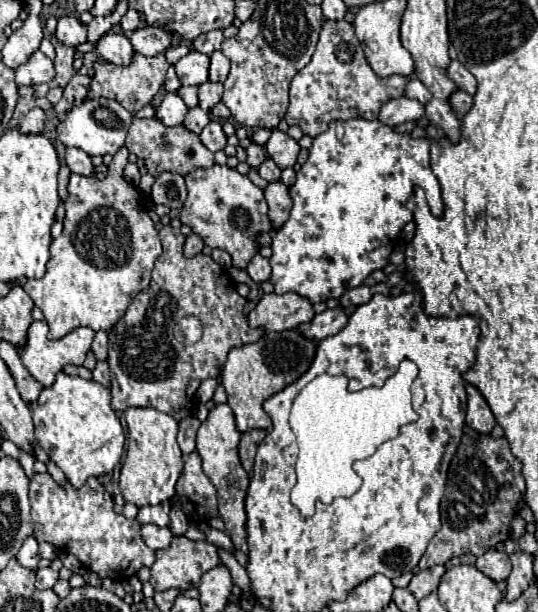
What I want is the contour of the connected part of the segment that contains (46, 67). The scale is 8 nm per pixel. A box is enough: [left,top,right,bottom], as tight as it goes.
[16,50,54,86]

